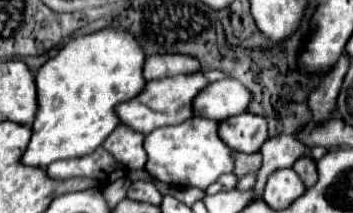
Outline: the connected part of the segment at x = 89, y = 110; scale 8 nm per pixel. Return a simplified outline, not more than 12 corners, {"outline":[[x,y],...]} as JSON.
{"outline":[[123,26],[71,38],[37,72],[23,164],[91,154],[145,88]]}

